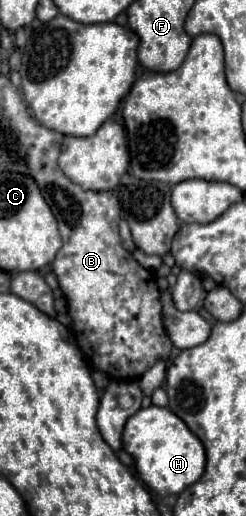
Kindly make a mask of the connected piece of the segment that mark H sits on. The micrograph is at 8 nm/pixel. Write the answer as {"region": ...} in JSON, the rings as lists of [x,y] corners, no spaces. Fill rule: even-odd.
{"region":[[[149,406],[133,414],[123,432],[123,448],[135,460],[141,480],[159,496],[179,494],[197,482],[205,470],[205,448],[201,440],[167,406]]]}

